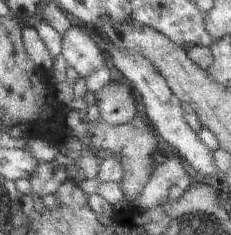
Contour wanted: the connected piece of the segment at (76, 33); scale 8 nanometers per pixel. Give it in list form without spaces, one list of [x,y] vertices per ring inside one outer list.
[[[72,27],[63,37],[63,57],[79,76],[86,78],[105,66],[103,52],[90,35]]]

